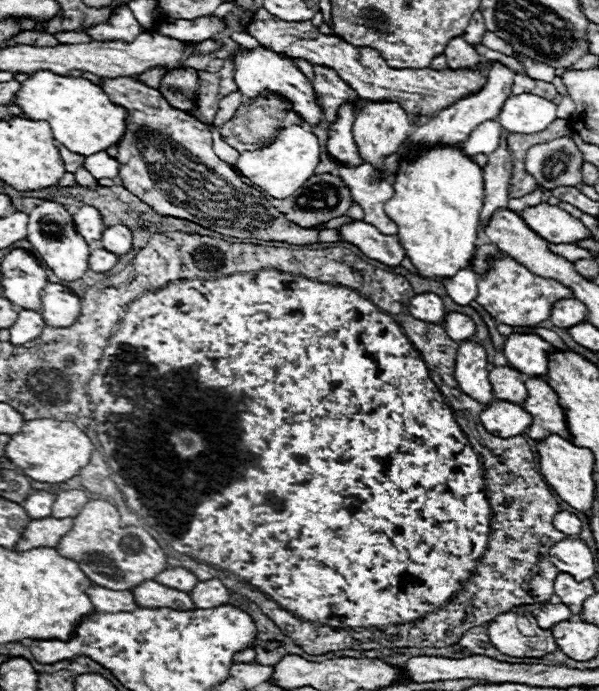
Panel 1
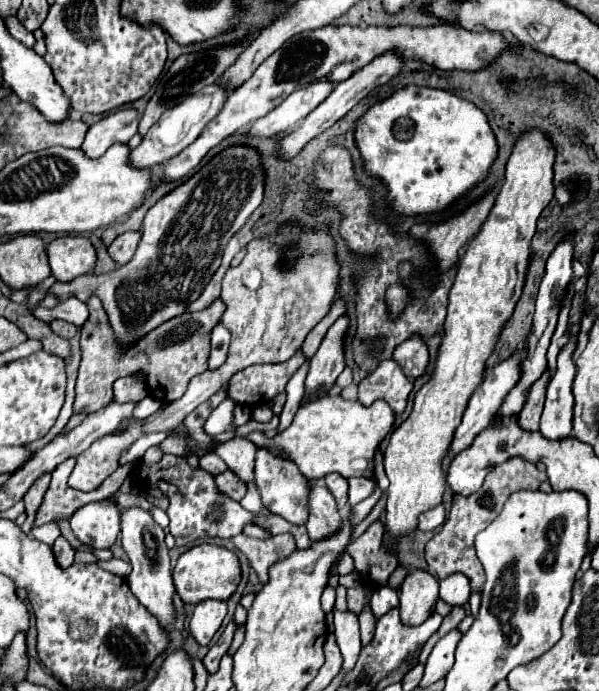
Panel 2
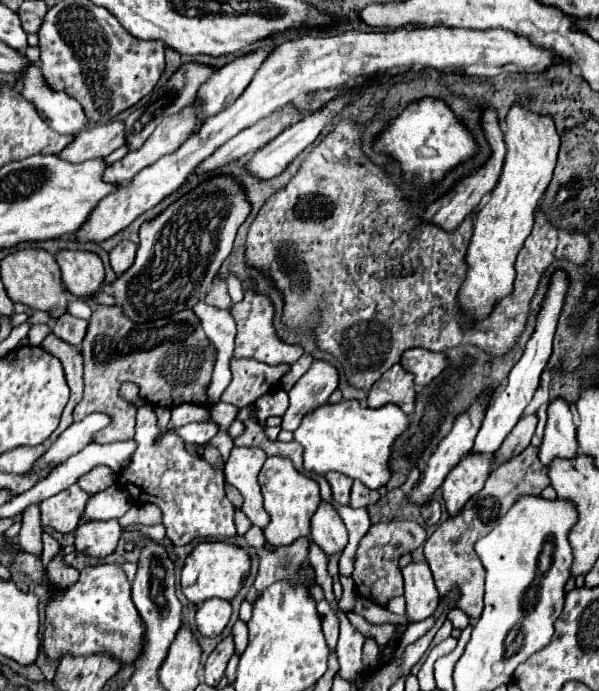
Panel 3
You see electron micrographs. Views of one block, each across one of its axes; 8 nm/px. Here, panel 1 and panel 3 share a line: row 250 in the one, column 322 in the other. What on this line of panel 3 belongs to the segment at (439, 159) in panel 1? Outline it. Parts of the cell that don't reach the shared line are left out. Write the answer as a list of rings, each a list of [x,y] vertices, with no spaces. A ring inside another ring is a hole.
[[[342,400],[338,404],[324,404],[316,408],[316,412],[310,412],[300,424],[300,428],[294,432],[294,440],[304,446],[304,468],[314,474],[326,474],[326,472],[342,472],[350,476],[352,480],[362,480],[364,486],[370,490],[378,490],[388,484],[390,480],[390,466],[388,460],[392,456],[392,448],[396,440],[410,428],[410,418],[396,406],[396,404],[384,404],[382,408],[366,408],[356,400]]]

